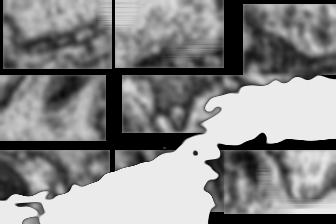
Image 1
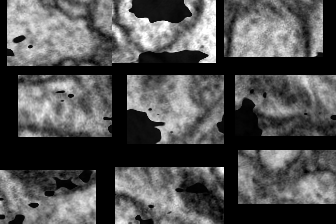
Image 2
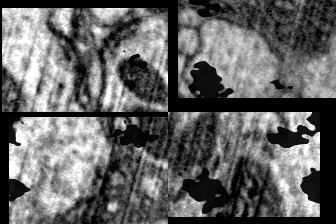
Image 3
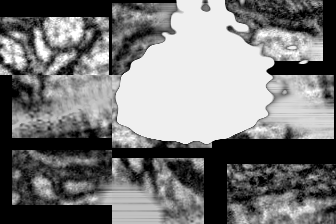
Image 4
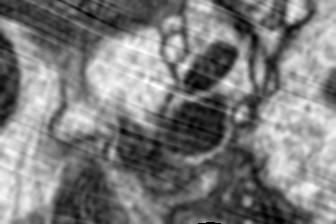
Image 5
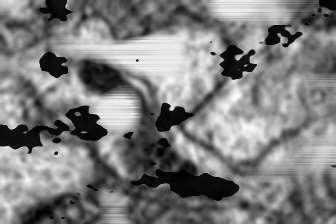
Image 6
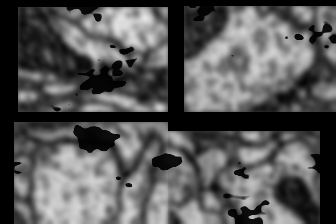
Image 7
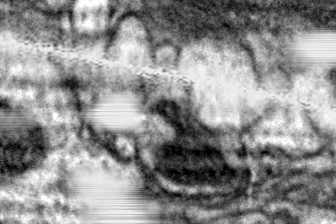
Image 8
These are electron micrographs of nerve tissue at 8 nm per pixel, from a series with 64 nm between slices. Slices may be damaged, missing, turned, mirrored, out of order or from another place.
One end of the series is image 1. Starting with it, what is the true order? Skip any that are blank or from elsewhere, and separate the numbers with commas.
1, 2, 6, 7, 8, 4, 5, 3

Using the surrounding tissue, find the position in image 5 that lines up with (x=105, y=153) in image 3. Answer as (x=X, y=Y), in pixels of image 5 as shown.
(x=258, y=142)

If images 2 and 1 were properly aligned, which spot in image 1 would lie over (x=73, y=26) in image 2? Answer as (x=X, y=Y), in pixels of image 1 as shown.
(x=201, y=2)

